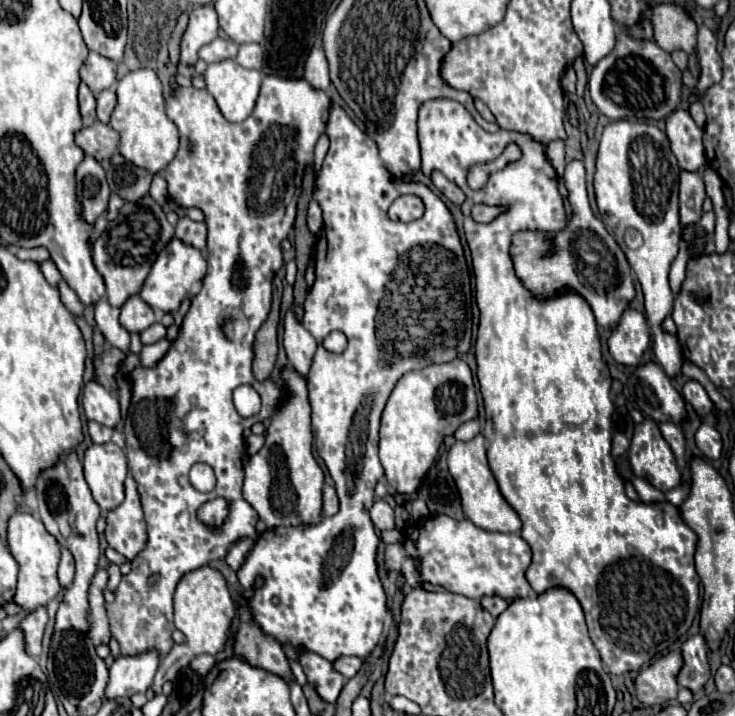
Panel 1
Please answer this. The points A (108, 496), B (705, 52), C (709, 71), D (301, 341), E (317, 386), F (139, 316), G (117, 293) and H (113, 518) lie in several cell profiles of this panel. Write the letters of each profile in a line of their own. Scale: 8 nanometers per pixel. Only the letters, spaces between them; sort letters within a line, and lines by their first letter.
A
B C
D
E
F
G
H

